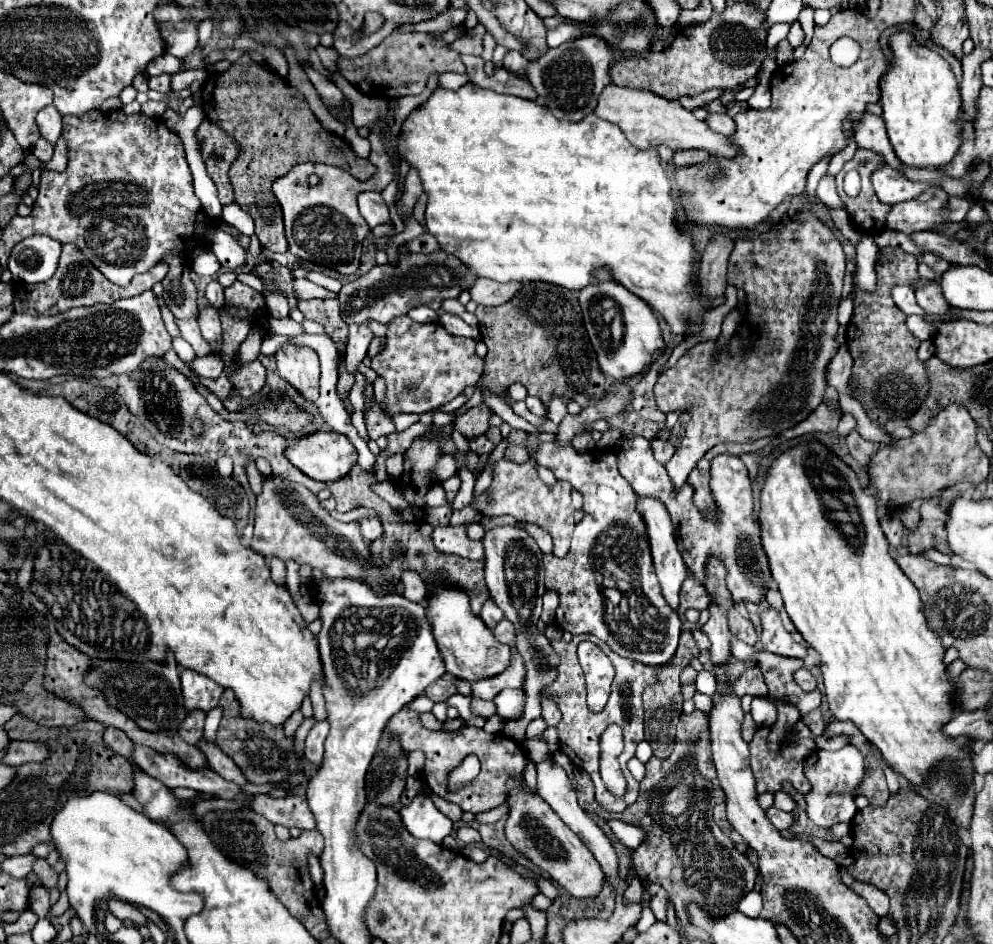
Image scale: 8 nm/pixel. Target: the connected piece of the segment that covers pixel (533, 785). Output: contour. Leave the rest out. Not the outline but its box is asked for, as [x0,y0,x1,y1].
[524,758,537,793]

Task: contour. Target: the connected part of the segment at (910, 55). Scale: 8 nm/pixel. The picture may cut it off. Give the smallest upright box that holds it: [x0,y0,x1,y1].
[880,29,960,169]

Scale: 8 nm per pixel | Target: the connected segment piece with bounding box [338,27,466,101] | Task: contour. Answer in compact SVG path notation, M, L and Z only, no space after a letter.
M396 27L378 47L360 57L346 59L338 55L338 71L358 91L390 101L404 95L420 95L432 73L446 73L446 71L466 73L466 67L460 61L460 53L454 51L450 43L436 37L434 33L418 33L418 31L404 33L400 27Z

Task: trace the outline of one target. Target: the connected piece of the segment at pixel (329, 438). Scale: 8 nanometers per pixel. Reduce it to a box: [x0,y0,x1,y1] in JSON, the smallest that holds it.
[286,431,358,483]

